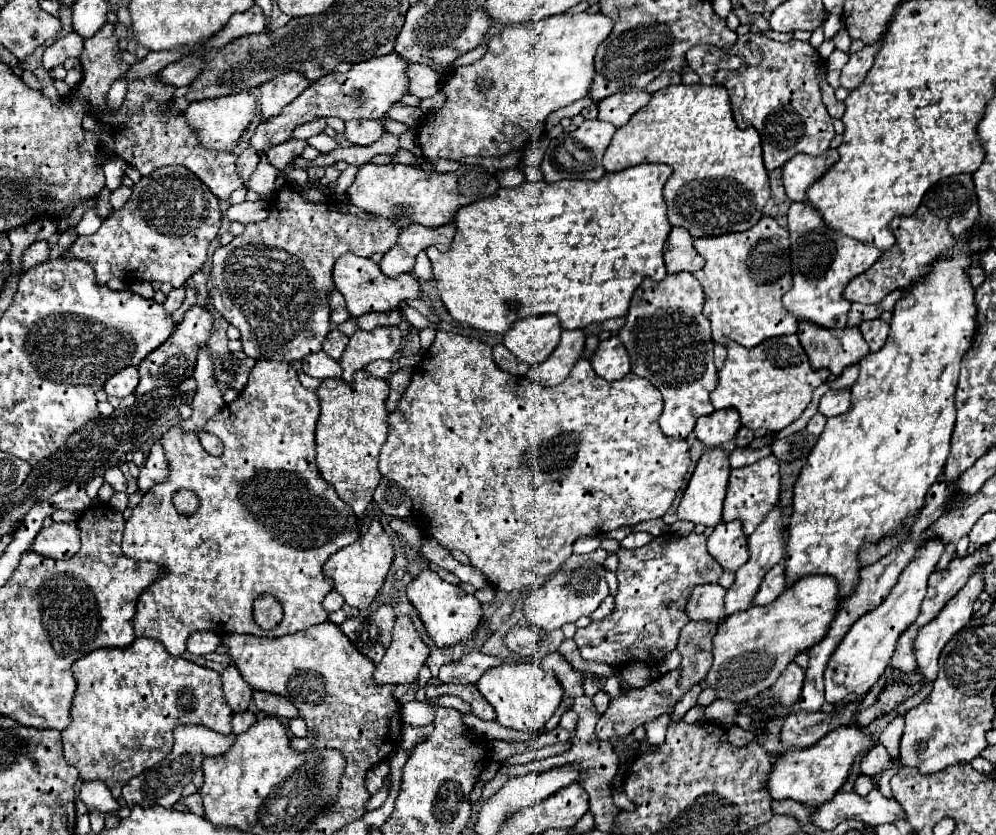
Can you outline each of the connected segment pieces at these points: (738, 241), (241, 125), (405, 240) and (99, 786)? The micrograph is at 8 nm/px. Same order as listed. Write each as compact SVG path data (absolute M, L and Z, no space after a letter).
M762 216L756 226L742 234L698 238L694 240L694 248L706 260L704 268L694 272L694 276L706 294L704 316L712 322L712 338L716 344L734 340L744 348L754 348L768 338L796 334L798 320L782 306L782 296L792 286L786 228L774 218Z
M250 92L192 102L188 110L184 112L188 124L196 130L202 146L208 150L218 150L218 152L234 150L238 146L240 136L248 130L254 114L256 114L256 98Z
M448 222L440 228L426 228L418 224L410 224L400 230L396 244L384 254L380 262L380 270L386 276L398 276L402 272L412 272L416 256L428 246L442 248L444 252L450 248L456 234L456 224Z
M82 782L80 800L88 806L90 812L110 812L120 808L104 782Z

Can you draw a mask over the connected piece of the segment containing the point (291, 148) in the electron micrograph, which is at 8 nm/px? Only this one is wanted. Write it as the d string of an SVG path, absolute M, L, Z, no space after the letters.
M286 140L278 146L274 146L270 152L268 152L268 160L272 166L276 166L278 170L284 170L294 158L298 158L304 148L308 146L306 140Z

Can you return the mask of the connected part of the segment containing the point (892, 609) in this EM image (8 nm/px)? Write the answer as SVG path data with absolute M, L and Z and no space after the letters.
M936 538L922 544L916 550L918 556L906 566L906 570L898 578L898 584L892 588L888 598L878 608L874 608L872 612L864 614L860 620L854 622L854 626L848 630L848 634L844 636L844 640L840 642L840 646L834 650L834 654L828 660L828 666L824 672L826 702L838 704L842 702L842 698L850 694L864 696L876 684L876 680L884 674L902 630L906 630L920 614L920 604L926 596L928 576L936 568L942 552L944 552L944 544Z

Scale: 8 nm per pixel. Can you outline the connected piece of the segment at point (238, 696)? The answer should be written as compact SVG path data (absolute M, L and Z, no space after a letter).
M228 666L222 672L222 686L226 702L230 704L232 712L244 712L252 700L252 688L250 684L240 676L236 666Z

